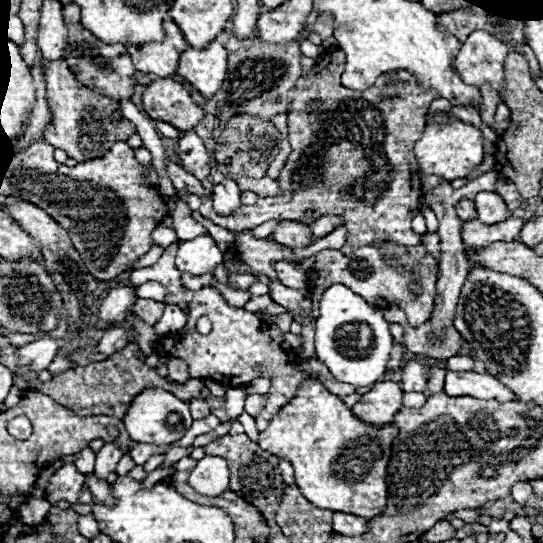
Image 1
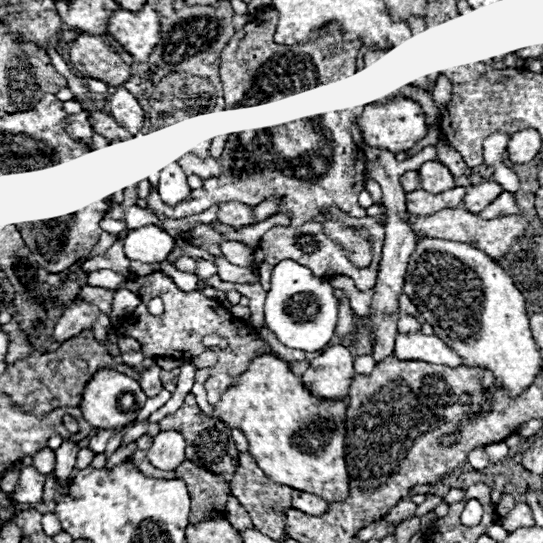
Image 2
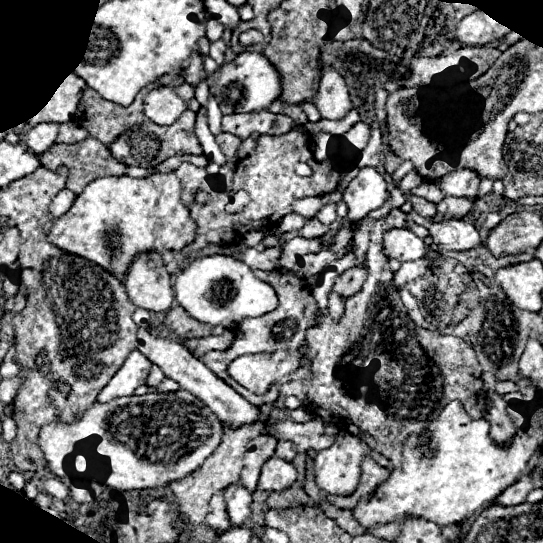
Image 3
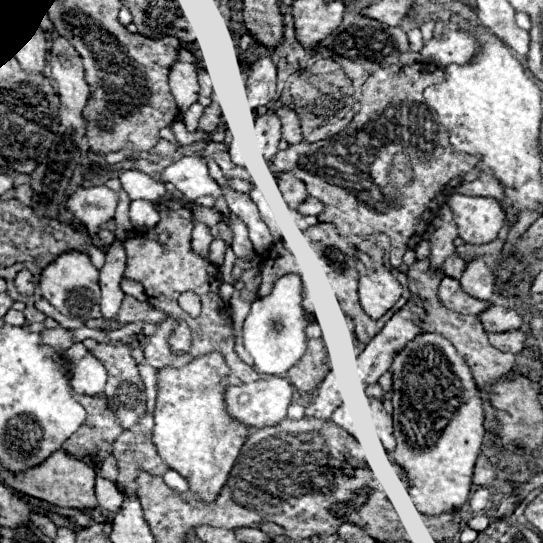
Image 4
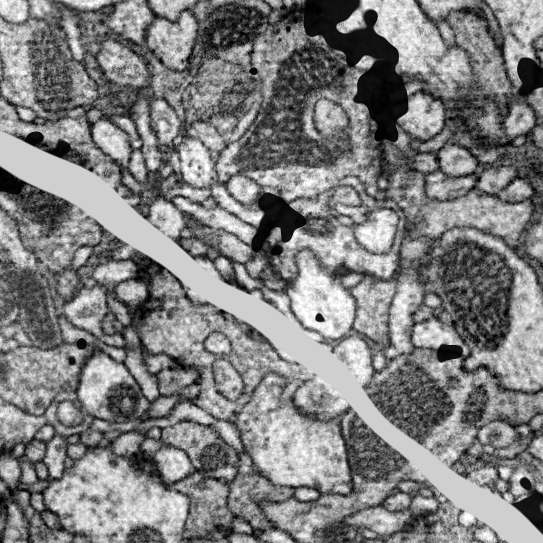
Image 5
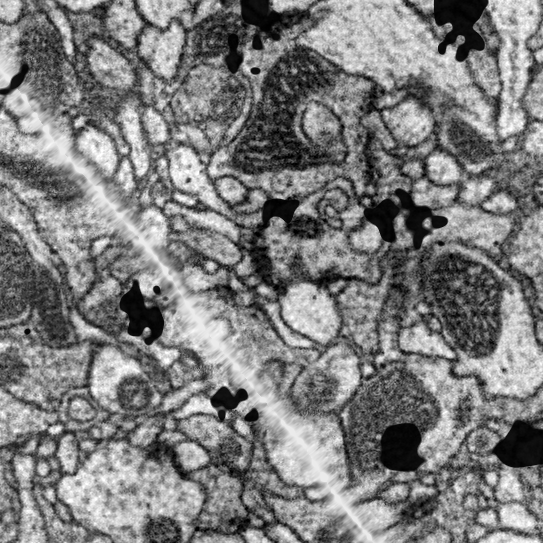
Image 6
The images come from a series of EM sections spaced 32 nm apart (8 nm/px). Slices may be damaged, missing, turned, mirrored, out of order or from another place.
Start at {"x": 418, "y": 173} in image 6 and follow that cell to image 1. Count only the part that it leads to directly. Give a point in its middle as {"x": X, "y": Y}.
{"x": 465, "y": 209}

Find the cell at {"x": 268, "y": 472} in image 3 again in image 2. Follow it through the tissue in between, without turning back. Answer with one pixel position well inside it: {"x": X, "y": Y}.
{"x": 435, "y": 178}

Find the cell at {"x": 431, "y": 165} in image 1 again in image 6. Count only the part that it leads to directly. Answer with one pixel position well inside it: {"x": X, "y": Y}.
{"x": 413, "y": 122}

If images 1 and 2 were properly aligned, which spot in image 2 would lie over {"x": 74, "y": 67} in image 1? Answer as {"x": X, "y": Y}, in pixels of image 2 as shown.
{"x": 1, "y": 23}

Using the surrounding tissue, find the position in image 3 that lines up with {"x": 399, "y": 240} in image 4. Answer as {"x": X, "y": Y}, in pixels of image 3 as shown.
{"x": 308, "y": 391}

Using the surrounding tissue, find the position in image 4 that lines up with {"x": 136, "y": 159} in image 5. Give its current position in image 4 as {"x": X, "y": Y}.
{"x": 194, "y": 113}

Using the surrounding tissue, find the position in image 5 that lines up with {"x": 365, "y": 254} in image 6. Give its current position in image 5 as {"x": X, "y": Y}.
{"x": 376, "y": 249}

